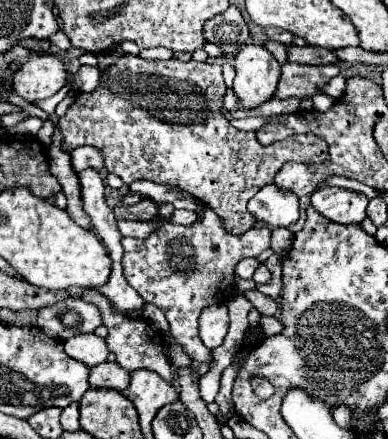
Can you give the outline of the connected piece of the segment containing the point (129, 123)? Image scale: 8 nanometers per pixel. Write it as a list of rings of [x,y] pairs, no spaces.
[[[124,55],[114,65],[102,71],[100,83],[94,91],[78,91],[68,113],[60,117],[58,131],[62,135],[62,151],[72,153],[80,145],[96,147],[104,157],[104,167],[110,173],[116,173],[126,185],[146,179],[152,183],[180,187],[192,193],[206,207],[214,209],[222,217],[224,227],[230,233],[246,233],[256,223],[256,219],[250,217],[246,203],[264,185],[272,183],[282,163],[324,163],[324,159],[328,157],[328,147],[324,139],[318,139],[311,133],[295,134],[290,139],[262,147],[256,139],[256,133],[232,127],[230,121],[222,115],[220,107],[224,103],[224,93],[226,85],[222,79],[222,67],[218,63],[182,63],[178,59],[146,61],[142,57]]]

